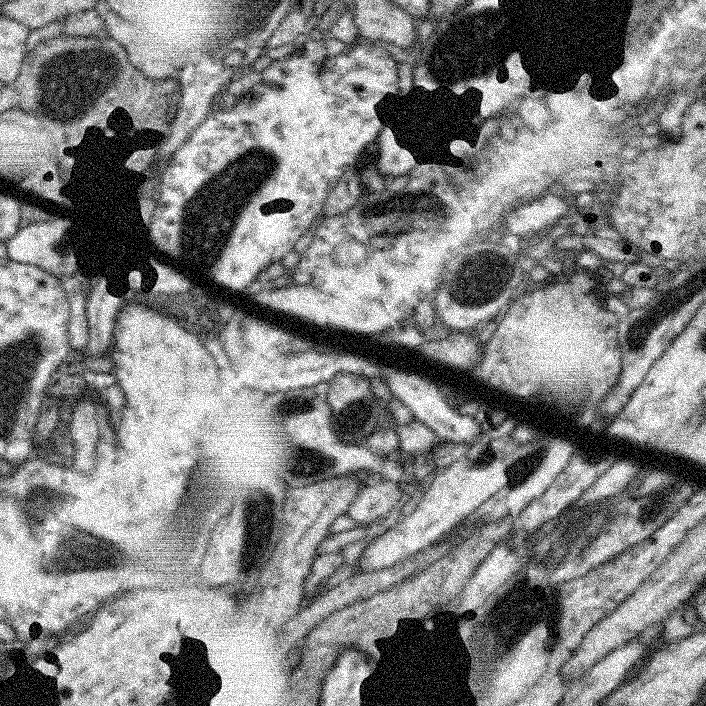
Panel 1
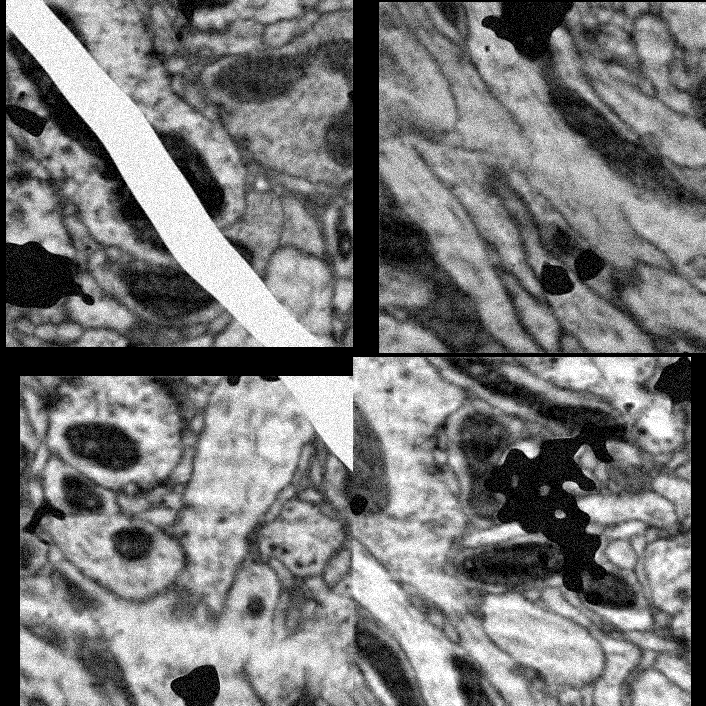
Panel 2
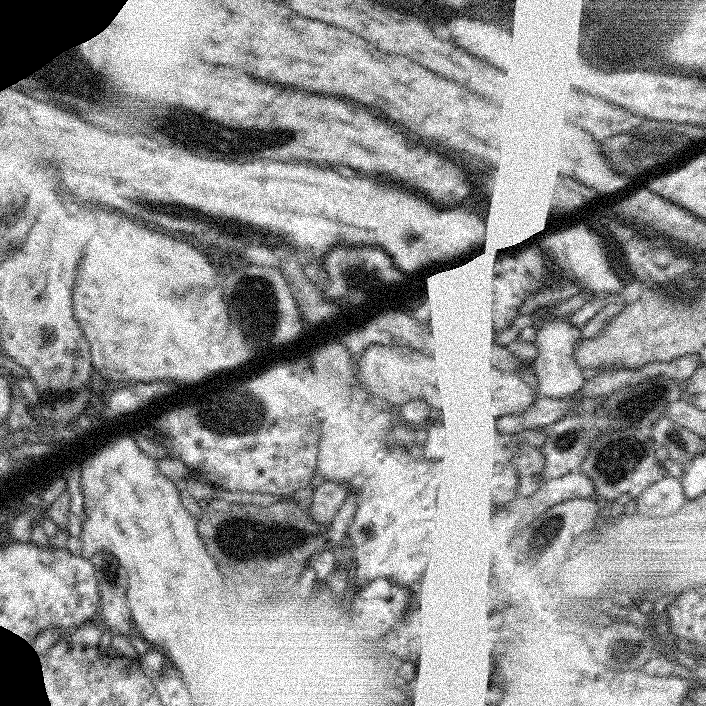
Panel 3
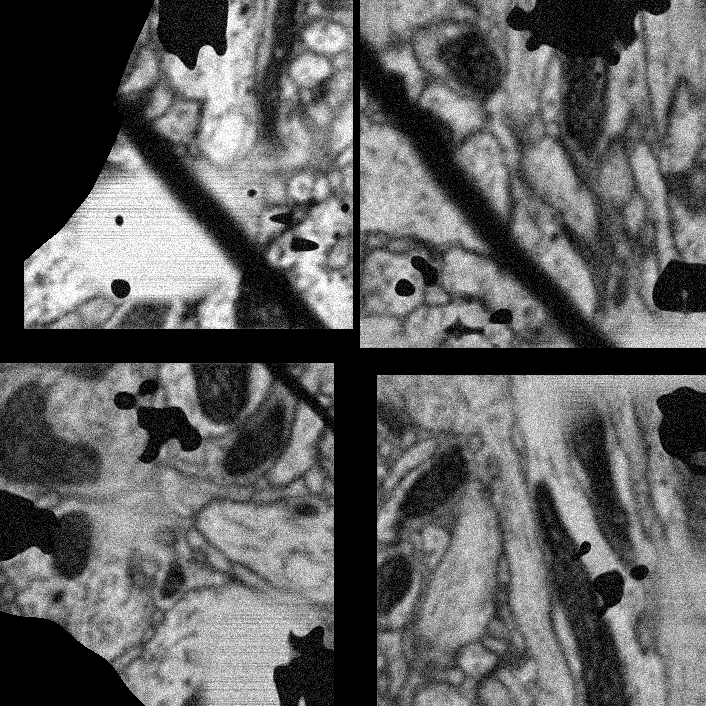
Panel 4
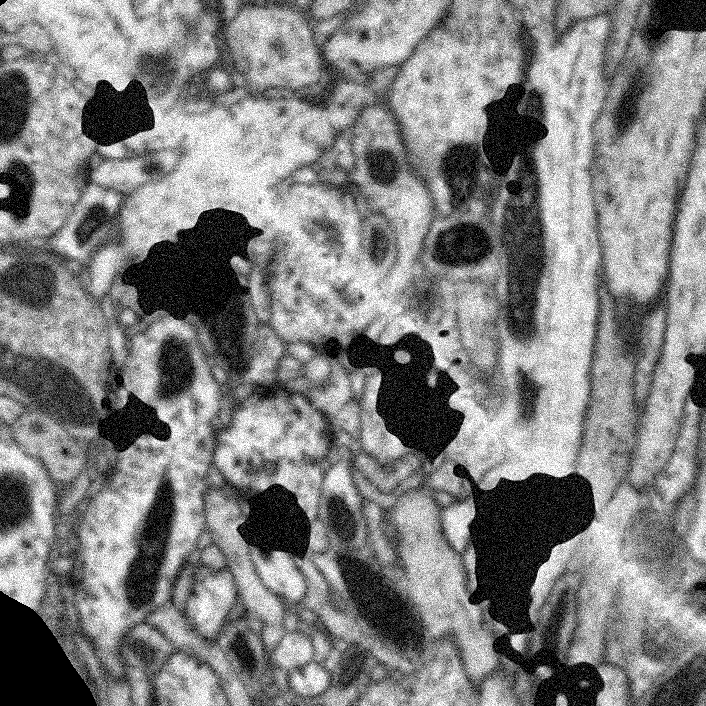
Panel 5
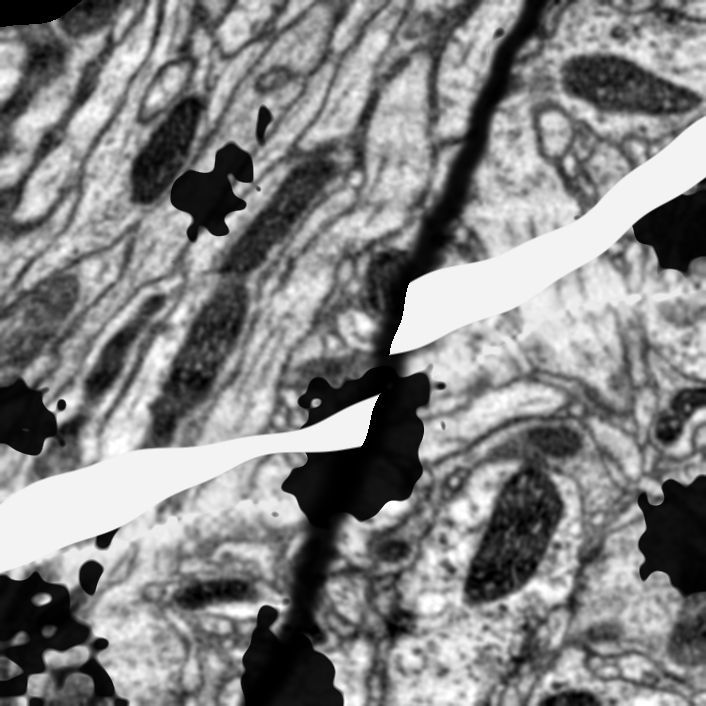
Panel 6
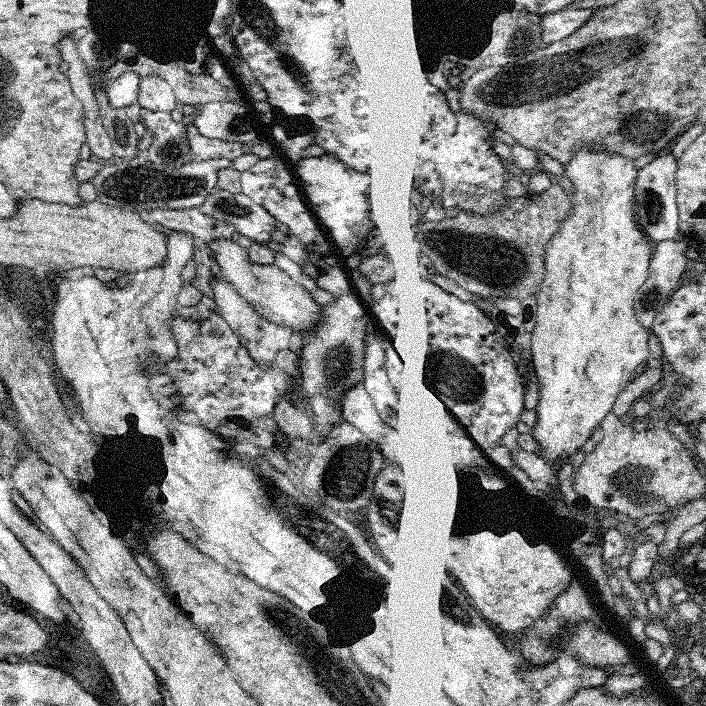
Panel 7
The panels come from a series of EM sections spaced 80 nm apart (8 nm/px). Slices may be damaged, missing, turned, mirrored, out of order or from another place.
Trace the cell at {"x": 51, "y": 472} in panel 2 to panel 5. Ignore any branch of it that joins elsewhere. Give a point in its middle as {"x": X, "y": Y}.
{"x": 378, "y": 251}

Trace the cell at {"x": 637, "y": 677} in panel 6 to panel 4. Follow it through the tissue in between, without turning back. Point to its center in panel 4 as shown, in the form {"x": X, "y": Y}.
{"x": 96, "y": 312}

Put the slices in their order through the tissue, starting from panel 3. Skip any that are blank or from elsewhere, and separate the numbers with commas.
3, 7, 5, 2, 4, 6, 1

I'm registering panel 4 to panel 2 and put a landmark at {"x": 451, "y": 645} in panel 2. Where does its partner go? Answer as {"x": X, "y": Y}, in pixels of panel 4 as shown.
{"x": 535, "y": 494}

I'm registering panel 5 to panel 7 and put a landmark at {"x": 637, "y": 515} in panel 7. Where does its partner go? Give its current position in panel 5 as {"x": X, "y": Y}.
{"x": 304, "y": 19}

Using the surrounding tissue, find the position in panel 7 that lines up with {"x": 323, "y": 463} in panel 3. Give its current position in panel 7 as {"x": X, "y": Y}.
{"x": 370, "y": 292}

